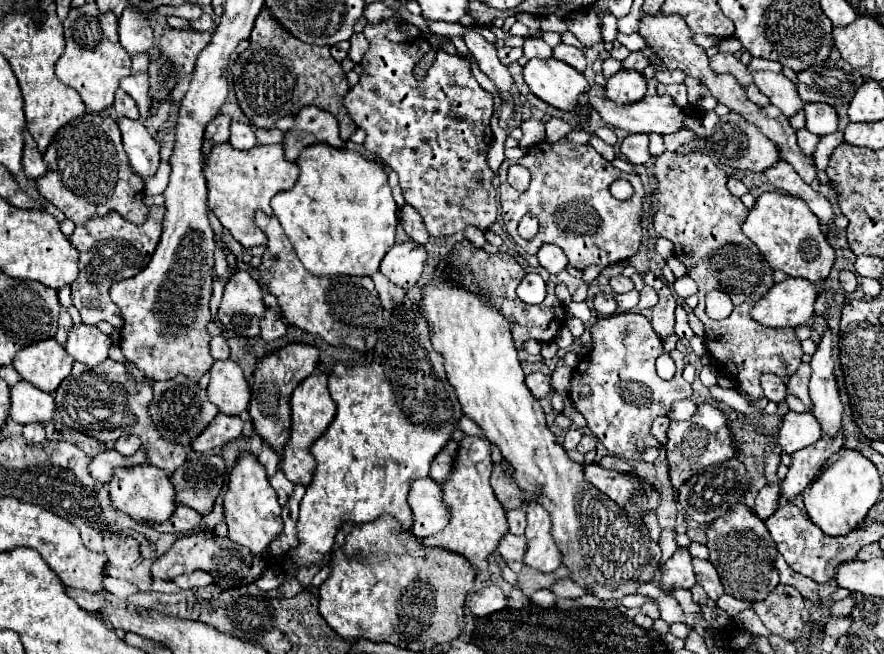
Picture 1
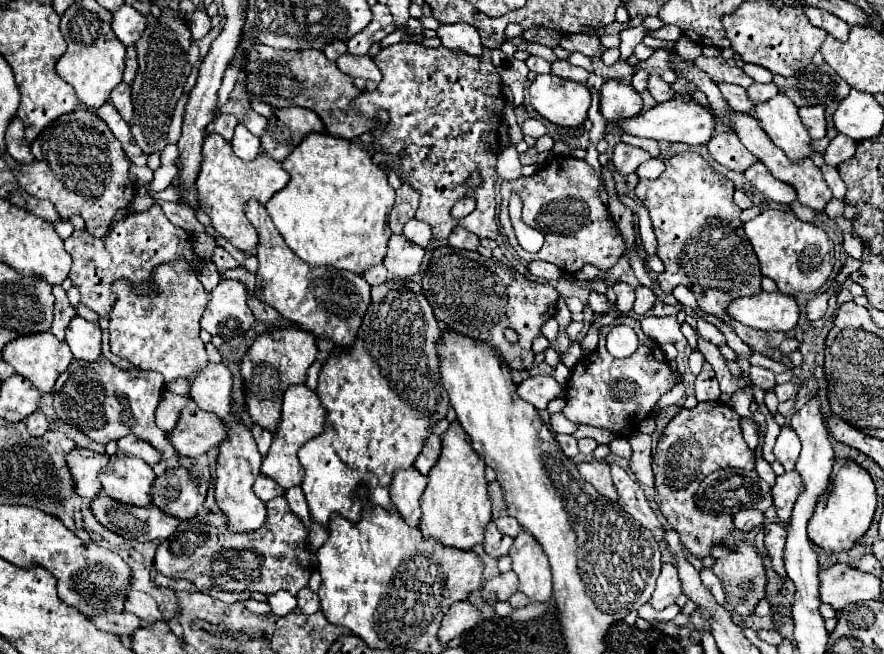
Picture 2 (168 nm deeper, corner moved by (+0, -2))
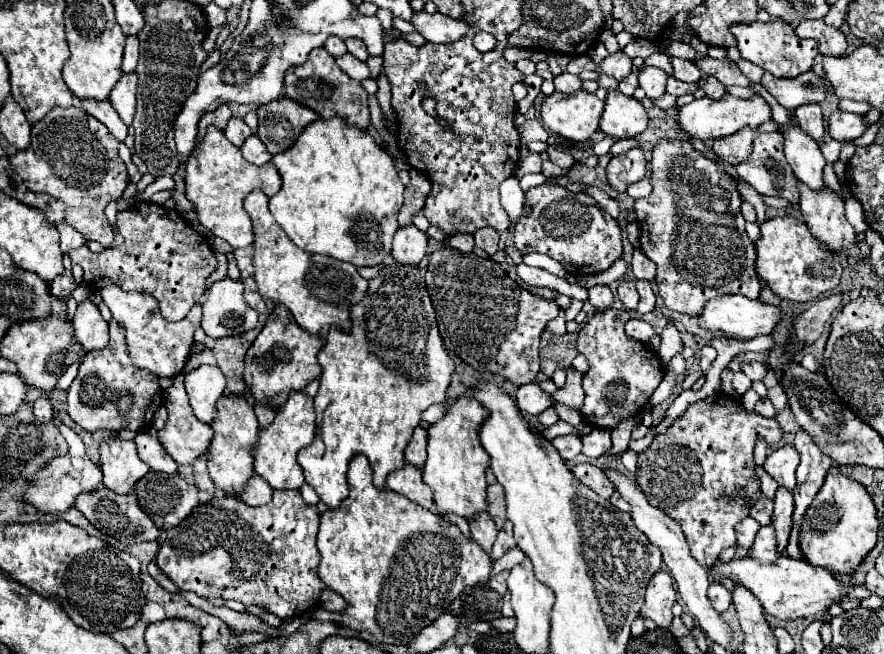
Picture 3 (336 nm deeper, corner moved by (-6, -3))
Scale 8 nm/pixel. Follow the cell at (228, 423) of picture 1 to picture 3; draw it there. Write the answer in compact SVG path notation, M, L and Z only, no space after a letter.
M177 375L173 379L173 385L169 389L165 389L165 395L163 395L163 403L169 411L169 421L165 425L163 431L159 431L159 441L161 445L167 449L167 453L181 465L187 465L187 463L193 463L195 459L199 459L203 453L207 453L209 449L209 443L213 439L213 427L207 425L207 423L201 423L195 415L193 415L193 409L189 405L189 397L187 397L187 391L183 387L183 375Z

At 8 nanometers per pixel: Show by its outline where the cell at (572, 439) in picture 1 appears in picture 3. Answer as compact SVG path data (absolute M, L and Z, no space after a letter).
M573 435L555 437L551 443L561 453L563 459L575 459L581 453L581 439L579 437L573 437Z

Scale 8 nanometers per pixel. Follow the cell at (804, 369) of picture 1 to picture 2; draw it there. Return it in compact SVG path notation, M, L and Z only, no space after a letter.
M785 382L785 384L779 384L779 386L775 388L775 396L777 396L779 402L789 400L789 398L793 396L793 392L795 392L795 384L793 384L793 382Z

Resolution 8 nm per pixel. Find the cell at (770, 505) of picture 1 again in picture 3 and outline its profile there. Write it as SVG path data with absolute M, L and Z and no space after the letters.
M745 517L739 525L737 525L737 541L741 547L751 547L753 539L757 535L757 531L761 529L761 525L753 519L753 517Z

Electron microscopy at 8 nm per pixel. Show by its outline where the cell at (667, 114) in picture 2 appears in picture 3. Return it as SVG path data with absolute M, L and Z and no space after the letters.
M701 97L695 99L683 107L679 107L677 113L677 123L679 123L679 131L695 137L699 141L707 141L707 139L723 139L729 137L733 133L737 133L739 129L743 129L745 125L749 127L759 127L761 123L771 119L771 109L765 103L763 97L753 97L753 99L739 99L739 97L725 97L721 101L709 99L709 97Z

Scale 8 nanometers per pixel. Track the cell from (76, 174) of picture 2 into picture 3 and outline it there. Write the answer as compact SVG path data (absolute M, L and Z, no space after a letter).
M55 107L33 125L31 147L17 151L9 161L31 191L49 193L65 201L69 217L65 223L81 231L87 241L111 245L115 233L105 217L105 205L119 199L129 183L127 167L119 159L117 145L119 141L109 135L109 129L79 107Z

